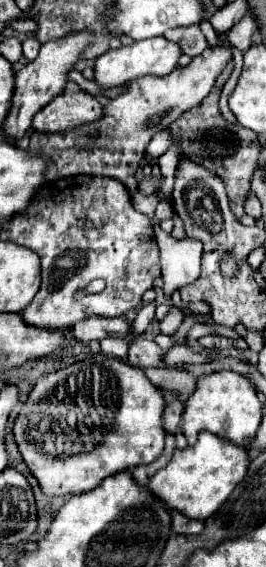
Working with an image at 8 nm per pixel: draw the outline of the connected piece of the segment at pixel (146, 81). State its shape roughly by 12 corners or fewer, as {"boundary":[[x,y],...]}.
{"boundary":[[206,48],[142,76],[102,120],[30,134],[46,178],[100,174],[130,192],[150,138],[198,106],[232,60]]}

